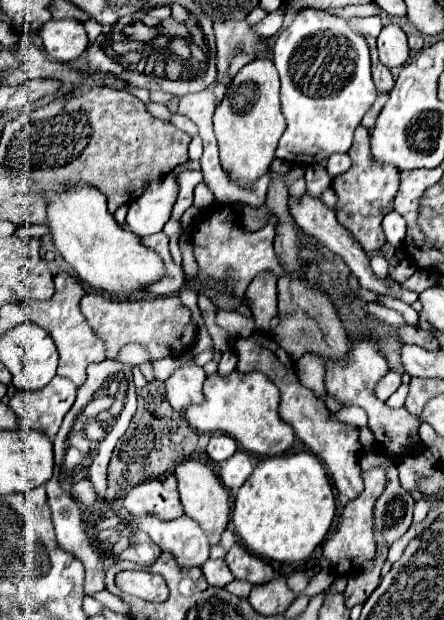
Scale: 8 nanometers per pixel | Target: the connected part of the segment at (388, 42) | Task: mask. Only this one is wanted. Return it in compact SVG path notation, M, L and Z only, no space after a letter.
M386 25L378 35L378 51L380 51L380 61L388 69L402 67L410 53L404 31L398 25Z

